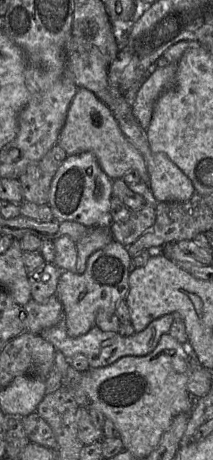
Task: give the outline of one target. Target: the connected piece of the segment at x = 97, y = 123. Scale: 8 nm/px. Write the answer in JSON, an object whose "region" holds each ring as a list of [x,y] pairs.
{"region":[[[78,88],[68,109],[57,144],[67,155],[93,153],[101,169],[111,180],[122,179],[128,171],[137,171],[141,180],[149,183],[149,173],[143,156],[123,134],[118,121],[107,105],[86,88]]]}

